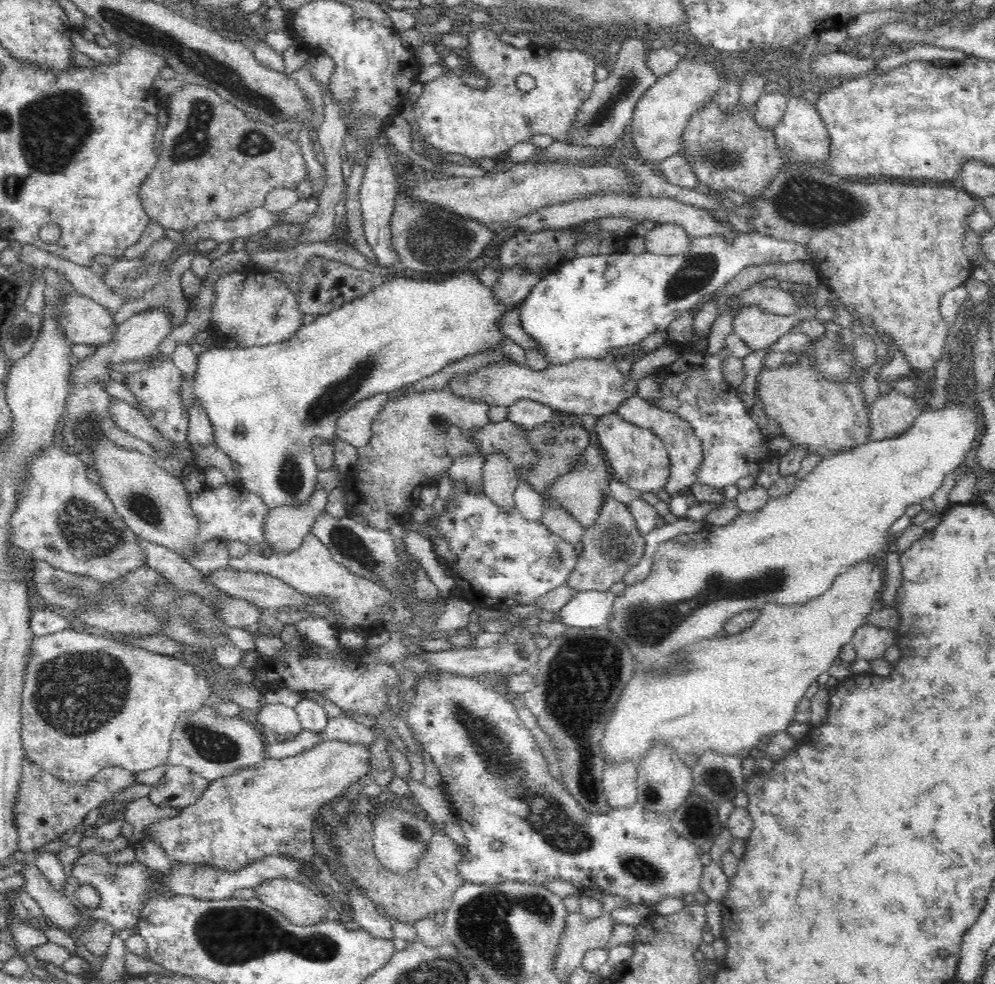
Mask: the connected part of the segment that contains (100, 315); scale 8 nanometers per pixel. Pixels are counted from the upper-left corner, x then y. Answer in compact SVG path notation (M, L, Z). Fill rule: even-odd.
M77 293L62 300L56 321L73 344L99 347L108 344L118 330L114 315L106 307Z

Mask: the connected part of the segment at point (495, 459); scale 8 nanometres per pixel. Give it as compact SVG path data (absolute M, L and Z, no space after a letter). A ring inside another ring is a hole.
M503 452L486 455L482 476L484 495L504 512L513 512L516 508L513 495L519 477L509 458Z

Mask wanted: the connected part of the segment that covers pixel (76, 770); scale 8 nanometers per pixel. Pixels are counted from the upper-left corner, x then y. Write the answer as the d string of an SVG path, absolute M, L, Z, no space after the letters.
M62 630L55 634L35 637L30 644L30 656L27 662L26 674L23 678L23 695L21 710L22 744L25 756L34 764L37 764L42 771L56 777L68 784L88 784L102 770L119 766L120 769L141 775L144 771L156 768L160 764L167 765L167 758L170 754L170 740L172 740L172 730L180 718L182 712L196 712L202 706L214 700L213 685L211 676L206 678L197 672L192 664L185 663L179 656L170 656L148 652L143 648L136 648L120 643L119 641L102 636L86 634L86 632L75 632L74 630Z

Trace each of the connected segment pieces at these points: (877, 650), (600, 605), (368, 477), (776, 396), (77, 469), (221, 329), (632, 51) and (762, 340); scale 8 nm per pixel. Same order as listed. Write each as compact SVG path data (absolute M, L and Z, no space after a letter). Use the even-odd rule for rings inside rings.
M866 624L858 628L852 638L857 659L863 658L867 661L882 659L884 652L896 642L896 635L893 631Z
M620 584L614 590L575 592L572 600L558 612L558 620L576 629L596 629L607 626L614 614L614 600L622 592Z
M447 389L414 392L388 400L372 422L368 444L357 448L357 461L354 469L350 470L350 478L344 480L348 513L359 509L360 516L366 520L366 527L382 531L389 531L394 524L410 523L412 506L421 500L422 491L426 487L438 487L440 476L450 470L456 458L464 454L479 454L474 434L491 423L488 412L490 405L487 402L468 401Z
M796 364L782 365L764 371L756 377L756 398L763 403L766 414L773 418L781 428L781 434L791 442L791 446L806 444L807 452L816 452L819 458L830 457L841 449L860 446L870 438L870 405L864 394L854 382L830 382L815 368Z
M47 446L27 468L24 488L16 496L16 508L10 516L10 543L27 557L42 560L57 570L86 576L98 582L124 579L131 571L147 563L137 535L127 526L113 507L109 495L98 483L88 479L88 466L82 458L63 447Z
M255 264L218 277L214 297L211 326L217 330L215 334L220 341L231 340L242 348L288 342L305 325L305 314L298 309L297 296L284 281L261 272Z
M630 37L623 42L609 77L603 82L598 81L594 93L578 108L564 144L614 150L617 140L628 132L636 102L657 82L646 64L647 49L640 38Z
M746 305L737 309L733 333L755 351L768 348L780 336L800 326L801 323L795 315L772 314L763 311L758 305Z

